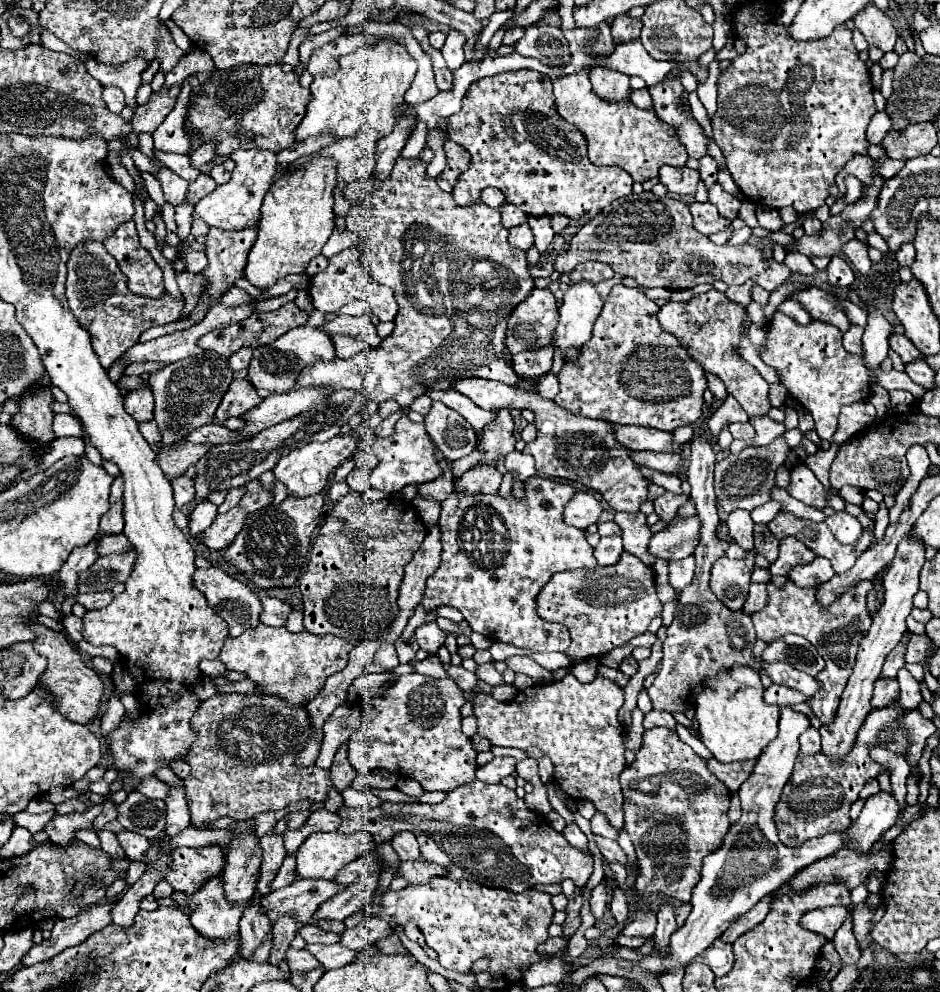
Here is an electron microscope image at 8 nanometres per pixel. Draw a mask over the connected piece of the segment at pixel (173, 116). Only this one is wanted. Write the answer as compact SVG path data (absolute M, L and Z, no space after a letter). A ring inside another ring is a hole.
M183 82L183 90L179 94L179 100L177 100L175 108L171 110L171 114L163 120L163 124L153 134L157 150L177 152L177 154L185 154L185 156L189 156L193 152L191 142L183 132L183 118L185 118L185 112L187 112L189 92L191 92L189 82Z

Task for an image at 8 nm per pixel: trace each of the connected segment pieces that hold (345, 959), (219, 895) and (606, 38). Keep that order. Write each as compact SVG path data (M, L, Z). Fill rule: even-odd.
M341 942L331 944L331 946L323 946L323 944L307 944L305 950L309 950L323 968L331 970L331 968L339 968L345 966L349 962L353 962L357 958L355 950L345 948Z
M221 876L207 880L195 894L173 892L173 900L181 908L189 908L193 928L203 936L213 936L213 940L227 940L227 936L233 936L239 930L243 910L251 904L249 900L245 904L229 902Z
M603 22L593 28L563 30L563 34L565 34L571 50L591 50L597 56L601 56L601 54L611 54L613 52L611 48L615 48L609 22Z

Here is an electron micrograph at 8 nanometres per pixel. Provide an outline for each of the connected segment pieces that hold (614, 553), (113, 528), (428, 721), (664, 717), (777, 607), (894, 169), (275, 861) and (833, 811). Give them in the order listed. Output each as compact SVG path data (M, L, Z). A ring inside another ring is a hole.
M621 536L601 538L599 544L595 546L595 558L597 558L597 564L601 564L601 566L611 566L611 564L615 564L621 554L623 554Z
M121 474L115 476L115 482L111 486L111 508L107 514L101 518L101 532L103 534L115 534L123 532L123 478Z
M403 674L365 710L365 724L349 738L349 762L359 774L387 770L417 780L427 792L451 792L475 778L475 756L471 740L461 732L459 708L465 698L451 678L435 680L423 674Z
M651 710L651 712L645 714L645 718L643 718L643 728L649 730L649 728L655 728L655 726L667 726L667 728L673 728L673 730L675 730L677 722L675 722L675 718L673 718L671 714L667 714L667 712Z
M787 580L783 586L769 582L767 584L767 606L751 616L755 630L757 630L757 638L771 642L775 638L791 632L791 634L799 634L799 636L807 638L823 654L825 668L817 674L821 692L817 692L809 700L809 706L811 706L813 714L821 720L821 724L829 724L835 718L839 698L847 686L851 668L855 666L857 644L871 628L873 618L867 610L867 594L871 588L873 588L873 584L863 580L857 586L843 592L831 606L821 606L817 602L817 586L801 588L793 580Z
M887 158L887 160L879 166L877 172L879 172L879 176L881 176L883 180L889 180L889 178L893 178L893 176L905 166L905 162L907 162L907 160L899 160L899 162L897 162L897 160L889 160L889 158Z
M271 828L267 834L259 838L261 848L263 848L263 864L261 864L261 880L257 884L257 894L267 896L271 892L271 882L277 876L283 860L285 860L285 848L283 848L283 838L281 834Z
M891 702L883 708L871 710L869 716L865 718L863 726L857 732L853 750L849 754L845 754L839 762L829 760L823 752L817 752L815 756L807 756L803 752L799 752L791 782L785 784L781 800L775 810L775 824L779 830L779 840L785 846L797 848L805 840L819 838L829 832L843 832L851 826L849 808L855 800L859 800L859 792L863 790L863 786L869 780L875 780L881 772L889 772L889 768L877 764L869 756L869 744L877 744L885 750L893 750L903 758L907 754L907 748L909 748L907 730L897 726L899 716L903 716L903 714L905 714L905 708L899 702ZM879 730L889 730L893 734L893 740L887 740L885 744L879 742Z

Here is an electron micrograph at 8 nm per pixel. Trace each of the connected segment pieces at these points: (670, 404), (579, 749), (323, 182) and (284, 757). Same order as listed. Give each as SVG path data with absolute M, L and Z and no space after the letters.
M621 284L613 286L601 316L593 326L591 340L579 348L577 360L567 360L559 372L559 394L553 398L555 404L587 418L603 418L613 424L647 426L665 432L699 420L703 408L703 392L707 388L703 368L691 360L689 352L681 346L679 340L675 340L673 334L661 328L657 312L659 306L643 292L625 288Z
M567 674L563 680L535 684L517 692L511 702L499 702L491 694L475 692L473 694L473 716L477 718L477 734L487 738L493 746L519 748L527 756L541 760L543 756L553 762L553 780L555 784L573 800L589 800L597 808L597 812L605 814L609 824L617 830L623 828L623 794L619 786L619 774L627 766L625 760L625 728L617 720L617 712L623 706L623 690L607 680L595 678L591 684L581 684L573 674Z
M317 156L311 162L289 170L283 176L275 176L273 186L269 188L263 200L263 216L259 220L259 234L249 252L249 260L245 266L245 278L257 288L269 288L279 278L287 274L303 274L309 266L311 258L321 254L327 238L335 228L335 214L333 214L333 190L337 186L337 162L331 156Z
M255 694L213 696L201 702L189 724L197 732L185 758L191 766L185 780L191 826L203 828L223 816L235 820L253 818L259 812L277 812L289 802L305 798L321 802L327 798L331 786L327 770L293 766L297 752L311 734L305 706L287 708L273 696Z

